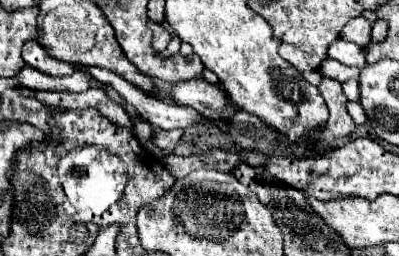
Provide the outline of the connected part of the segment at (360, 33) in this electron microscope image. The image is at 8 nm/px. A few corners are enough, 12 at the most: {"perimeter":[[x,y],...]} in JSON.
{"perimeter":[[353,18],[341,30],[341,38],[367,46],[371,22]]}

